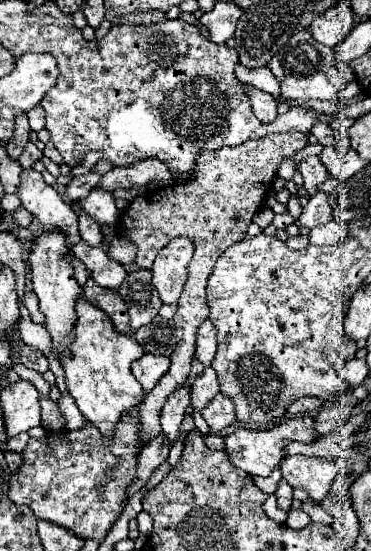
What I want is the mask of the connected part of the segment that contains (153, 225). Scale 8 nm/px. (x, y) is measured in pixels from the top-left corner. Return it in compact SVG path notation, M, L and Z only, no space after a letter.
M290 131L290 133L272 133L262 139L246 141L238 147L222 147L218 151L202 151L196 159L196 179L172 183L160 187L160 191L148 191L136 197L126 211L122 211L116 231L118 235L128 237L136 247L136 263L144 269L150 269L154 257L160 249L164 249L174 237L190 237L196 243L194 259L188 267L188 281L184 291L178 299L178 311L174 313L176 323L176 337L178 345L172 353L172 365L164 373L164 377L156 383L152 391L144 395L140 407L140 427L142 427L142 441L146 443L150 437L158 435L160 431L160 411L176 387L180 387L188 373L190 363L194 357L194 343L196 343L196 329L202 321L208 319L208 305L206 305L206 279L216 263L216 259L234 243L246 237L248 223L252 215L264 207L264 199L270 191L272 179L276 177L278 165L284 157L294 155L302 147L308 145L304 133Z

